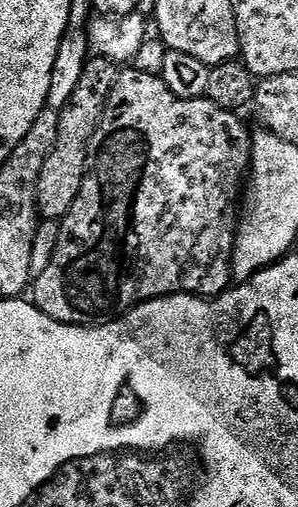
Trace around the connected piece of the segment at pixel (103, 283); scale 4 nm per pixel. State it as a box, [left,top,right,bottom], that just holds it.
[30,74,254,325]

